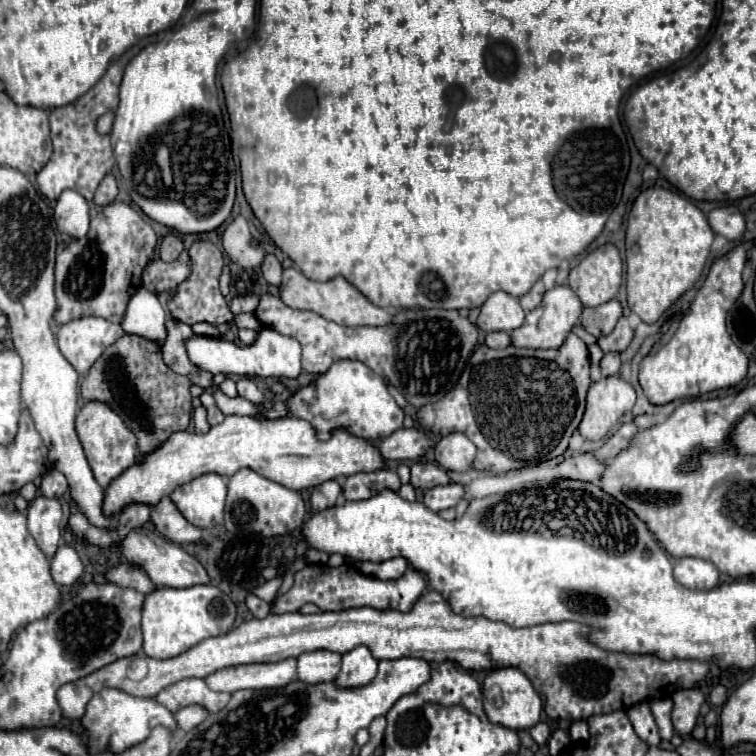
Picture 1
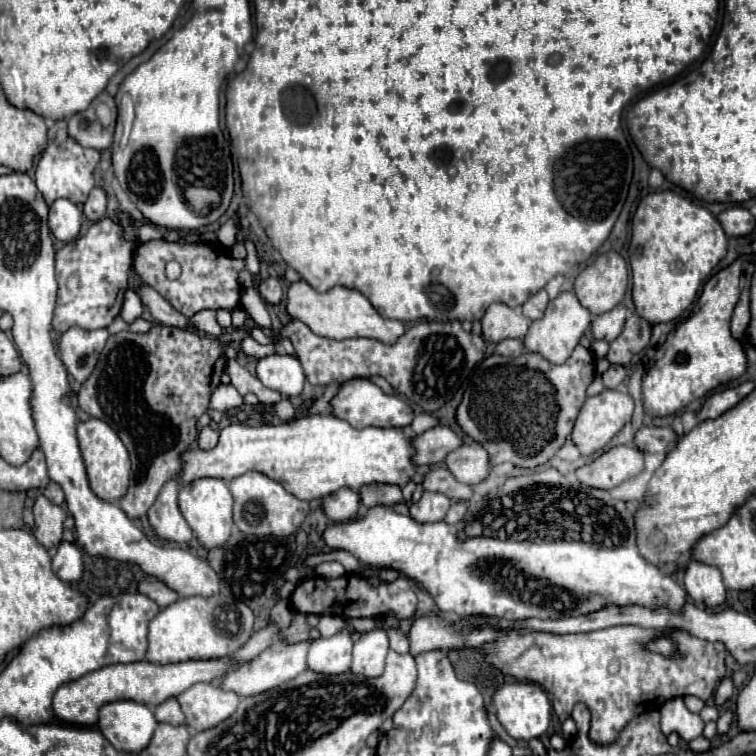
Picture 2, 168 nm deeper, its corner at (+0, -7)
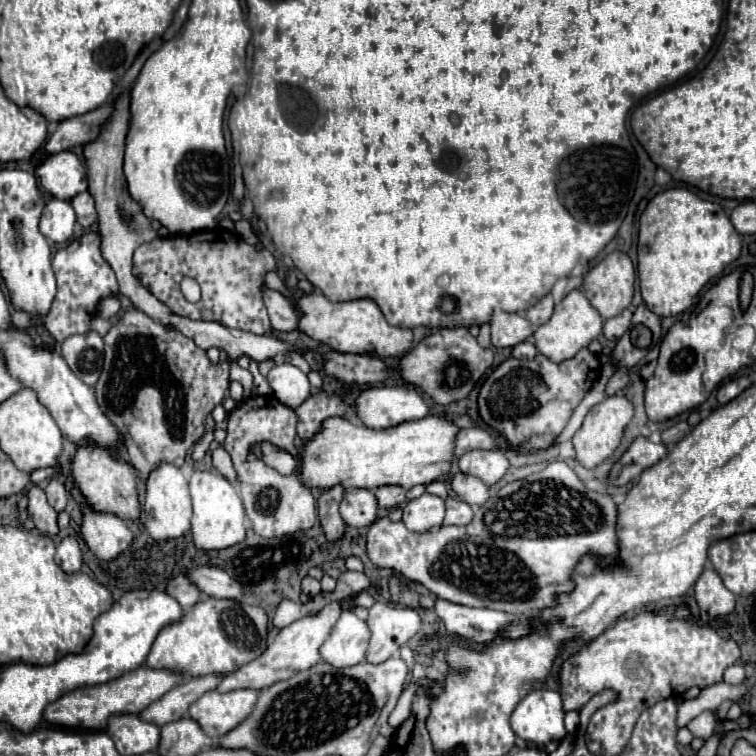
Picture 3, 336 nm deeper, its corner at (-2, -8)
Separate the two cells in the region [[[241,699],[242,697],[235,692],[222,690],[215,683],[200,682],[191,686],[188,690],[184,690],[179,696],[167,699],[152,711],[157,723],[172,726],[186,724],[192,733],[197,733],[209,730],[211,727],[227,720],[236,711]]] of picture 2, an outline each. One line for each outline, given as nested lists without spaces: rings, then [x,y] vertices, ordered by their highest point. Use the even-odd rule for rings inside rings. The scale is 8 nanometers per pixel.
[[[208,682],[197,683],[176,697],[192,733],[209,730],[227,720],[242,699],[235,692]]]
[[[177,697],[169,698],[167,701],[152,709],[153,715],[157,723],[165,723],[172,726],[180,726],[186,724],[183,711],[178,704]]]

